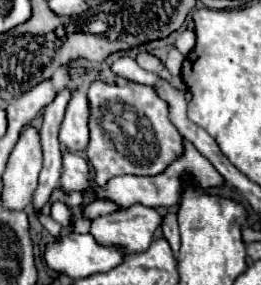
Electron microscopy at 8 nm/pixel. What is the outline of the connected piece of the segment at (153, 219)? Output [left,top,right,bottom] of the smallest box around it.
[89,205,161,253]

